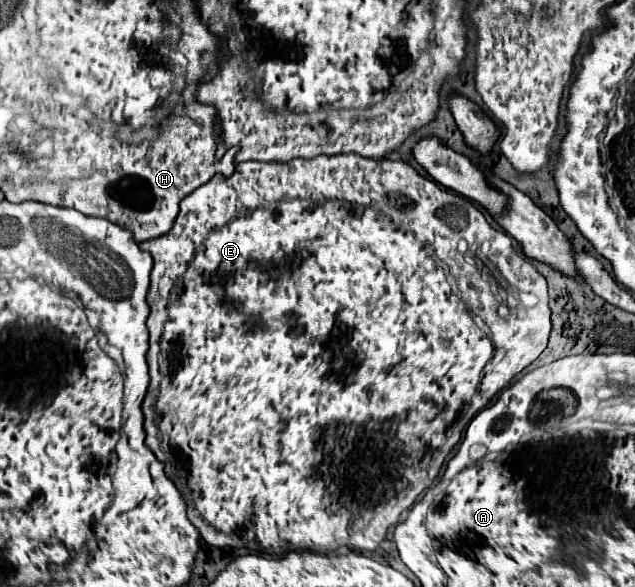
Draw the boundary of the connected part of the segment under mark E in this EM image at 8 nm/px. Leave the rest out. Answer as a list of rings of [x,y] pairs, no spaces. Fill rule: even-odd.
[[[320,155],[320,157],[316,157],[316,159],[294,159],[294,161],[288,161],[288,163],[262,163],[262,161],[246,161],[246,163],[240,163],[240,165],[238,165],[238,167],[236,167],[236,171],[234,171],[234,175],[232,175],[232,177],[228,177],[228,179],[226,179],[226,177],[220,177],[220,175],[216,175],[216,177],[212,177],[212,179],[210,179],[210,181],[208,181],[208,183],[206,183],[206,185],[202,185],[202,187],[198,187],[198,189],[196,189],[196,191],[194,191],[194,193],[192,193],[192,195],[188,195],[188,199],[184,199],[184,203],[180,203],[180,213],[178,213],[178,217],[176,217],[176,223],[174,223],[174,227],[172,227],[172,231],[168,231],[168,233],[166,233],[166,235],[162,235],[162,237],[156,237],[156,239],[150,239],[150,241],[144,241],[144,243],[140,243],[140,249],[144,249],[144,251],[148,251],[148,253],[150,253],[150,255],[152,255],[152,257],[154,257],[154,269],[152,269],[152,281],[150,281],[150,291],[148,291],[148,303],[150,303],[150,307],[152,307],[152,309],[154,309],[154,311],[152,311],[152,313],[150,313],[150,317],[148,317],[148,318],[147,318],[147,321],[146,321],[146,326],[147,326],[147,328],[148,328],[148,331],[149,331],[149,340],[148,340],[148,343],[149,343],[149,349],[148,349],[148,351],[147,351],[147,355],[146,355],[146,359],[147,359],[147,363],[148,363],[148,355],[160,355],[160,365],[162,365],[162,375],[164,375],[164,377],[162,377],[162,383],[160,383],[160,395],[158,395],[158,409],[160,409],[160,415],[162,415],[162,419],[160,419],[160,435],[162,435],[162,447],[168,447],[168,443],[174,443],[174,445],[172,445],[172,447],[174,447],[174,449],[176,449],[176,451],[170,451],[170,453],[168,453],[168,457],[170,457],[170,461],[174,461],[174,465],[182,465],[182,467],[184,467],[184,469],[186,469],[186,473],[188,473],[188,479],[186,479],[186,485],[188,485],[188,489],[190,489],[190,499],[188,499],[188,501],[190,501],[190,503],[192,503],[192,511],[196,511],[196,515],[200,515],[200,519],[204,519],[204,523],[208,523],[208,525],[212,525],[212,527],[216,527],[216,529],[218,529],[218,531],[222,531],[222,533],[224,533],[224,535],[228,535],[228,537],[230,537],[230,539],[232,539],[232,549],[238,549],[238,547],[250,547],[250,549],[254,549],[254,551],[270,551],[270,555],[282,555],[282,553],[290,553],[290,551],[316,551],[316,553],[332,553],[332,551],[336,551],[336,549],[338,549],[338,547],[340,547],[340,545],[348,545],[348,547],[350,547],[350,545],[352,545],[352,543],[350,543],[350,537],[352,537],[352,539],[354,539],[354,535],[358,535],[358,537],[360,537],[360,531],[366,531],[366,527],[368,527],[368,525],[372,525],[372,533],[386,533],[386,531],[388,531],[388,527],[392,527],[392,525],[396,525],[396,523],[398,523],[398,521],[400,521],[400,515],[402,515],[402,513],[400,513],[400,499],[396,499],[396,495],[400,495],[400,493],[402,493],[402,491],[404,491],[404,495],[412,495],[412,491],[420,491],[420,493],[422,493],[422,491],[424,491],[424,489],[428,489],[428,487],[432,487],[432,483],[434,483],[434,479],[436,479],[436,475],[438,475],[438,471],[440,471],[440,467],[442,467],[442,463],[444,463],[444,457],[446,457],[446,455],[448,455],[448,453],[450,453],[450,451],[452,451],[452,449],[454,449],[454,445],[456,445],[456,443],[458,443],[458,441],[460,441],[460,431],[462,431],[462,429],[464,429],[464,427],[466,427],[466,421],[468,421],[468,417],[466,417],[466,411],[468,411],[468,407],[470,407],[470,401],[472,401],[472,397],[474,397],[474,393],[476,393],[476,389],[478,389],[478,385],[480,385],[480,397],[478,397],[478,399],[480,399],[480,401],[482,401],[482,403],[490,403],[490,399],[492,399],[492,397],[494,397],[494,395],[496,395],[496,393],[498,393],[498,391],[502,391],[502,389],[504,389],[504,387],[506,387],[506,385],[508,385],[508,383],[510,383],[510,381],[512,381],[512,379],[514,379],[514,377],[516,377],[516,375],[518,375],[518,373],[520,373],[520,371],[524,371],[524,369],[526,369],[526,367],[528,367],[528,365],[530,365],[530,363],[532,363],[532,361],[534,361],[534,359],[538,359],[538,357],[540,357],[540,353],[542,353],[542,351],[544,351],[544,349],[546,349],[546,343],[548,343],[548,335],[550,335],[550,333],[551,333],[551,329],[552,329],[552,322],[551,322],[551,310],[550,310],[550,307],[549,307],[549,294],[548,294],[548,291],[546,291],[546,279],[544,279],[544,277],[542,277],[542,275],[540,275],[540,273],[538,273],[538,271],[536,271],[536,269],[534,269],[534,265],[532,265],[532,263],[530,263],[530,261],[526,261],[526,259],[524,259],[524,257],[520,257],[520,255],[518,255],[518,253],[516,253],[516,251],[514,251],[514,247],[512,247],[512,239],[510,239],[510,237],[508,237],[508,235],[506,235],[506,233],[502,233],[502,231],[496,231],[496,229],[492,229],[492,227],[490,227],[490,223],[488,223],[488,221],[486,221],[486,217],[484,217],[484,215],[482,215],[482,213],[480,213],[480,211],[478,211],[478,209],[476,209],[476,207],[474,207],[474,205],[472,205],[472,203],[470,203],[470,201],[468,201],[468,199],[464,199],[464,197],[462,197],[462,195],[458,195],[458,193],[454,193],[454,191],[450,191],[450,189],[444,189],[444,187],[442,187],[442,185],[438,185],[438,183],[436,183],[436,181],[432,181],[432,179],[426,179],[426,177],[422,177],[422,175],[420,175],[420,173],[416,173],[416,169],[414,169],[414,167],[410,167],[410,165],[408,165],[408,163],[404,163],[404,161],[390,161],[390,159],[384,159],[384,161],[376,161],[376,159],[366,159],[366,157],[356,157],[356,155]],[[180,275],[184,275],[184,285],[176,285],[176,287],[174,287],[174,289],[172,289],[172,285],[174,285],[174,283],[176,283],[176,279],[178,279],[178,277],[180,277]],[[492,291],[499,291],[499,292],[500,292],[500,293],[501,293],[501,296],[502,296],[502,298],[503,298],[503,299],[504,299],[504,300],[505,300],[505,302],[506,302],[506,304],[505,304],[505,305],[506,305],[506,306],[507,306],[507,307],[509,307],[509,309],[510,309],[510,313],[508,313],[508,315],[507,315],[507,317],[500,317],[500,316],[498,316],[498,314],[497,314],[497,308],[495,308],[495,307],[497,307],[497,305],[499,305],[499,303],[498,303],[498,302],[497,302],[497,301],[496,301],[496,300],[495,300],[495,296],[494,296],[494,294],[493,294],[493,292],[492,292]],[[258,499],[282,499],[282,501],[288,501],[288,505],[290,505],[290,507],[288,507],[288,509],[290,509],[290,515],[288,515],[288,523],[284,523],[284,527],[282,527],[282,525],[280,525],[280,527],[270,527],[270,537],[268,537],[268,535],[264,535],[264,537],[266,537],[266,541],[260,541],[260,539],[258,539],[258,535],[256,535],[256,521],[254,521],[254,517],[252,517],[252,507],[254,507],[254,501],[258,501]],[[374,517],[380,517],[380,523],[372,523],[372,519],[374,519]],[[300,529],[308,529],[308,535],[298,535],[298,531],[300,531]]]

